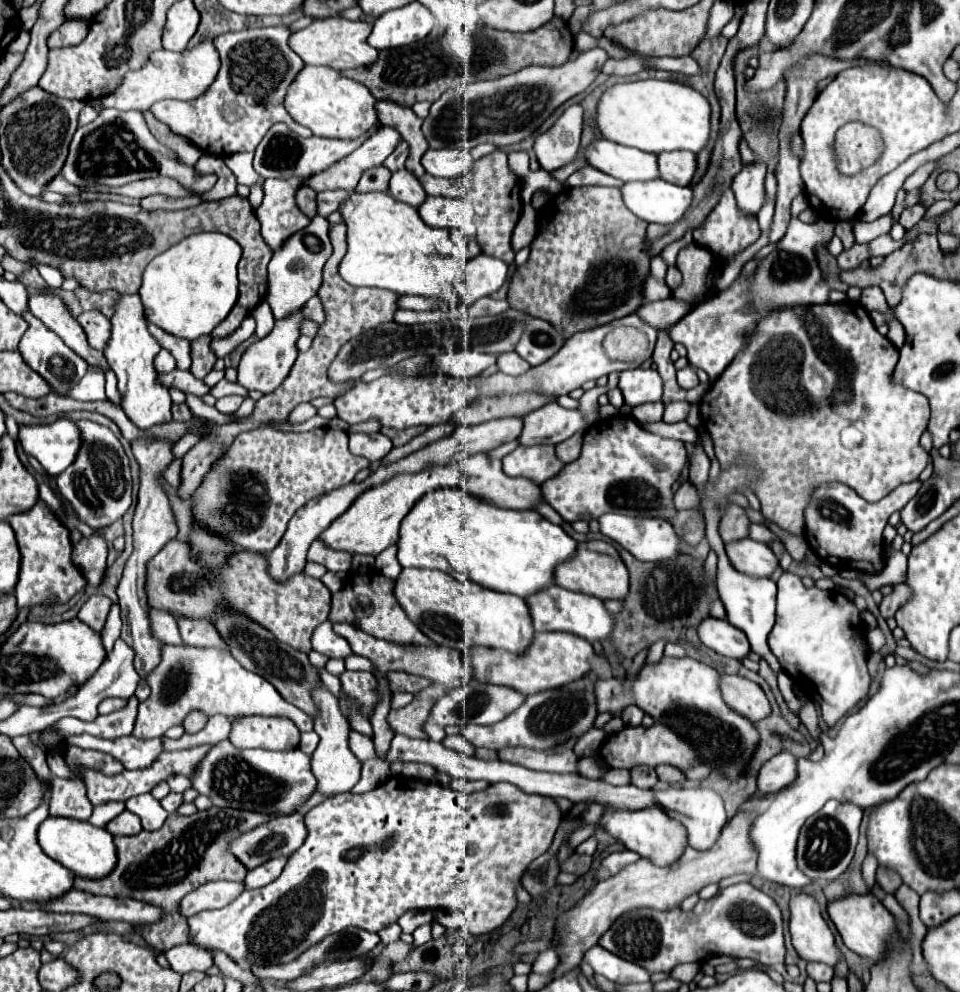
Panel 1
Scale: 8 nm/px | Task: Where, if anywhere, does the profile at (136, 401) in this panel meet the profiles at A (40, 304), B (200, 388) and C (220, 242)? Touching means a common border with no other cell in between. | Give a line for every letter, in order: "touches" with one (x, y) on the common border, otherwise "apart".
A: touches (106, 359)
B: touches (162, 382)
C: touches (142, 307)

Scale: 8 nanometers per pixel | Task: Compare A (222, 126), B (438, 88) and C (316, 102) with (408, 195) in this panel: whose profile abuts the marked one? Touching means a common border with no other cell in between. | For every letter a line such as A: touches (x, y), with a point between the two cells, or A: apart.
A: apart
B: apart
C: apart

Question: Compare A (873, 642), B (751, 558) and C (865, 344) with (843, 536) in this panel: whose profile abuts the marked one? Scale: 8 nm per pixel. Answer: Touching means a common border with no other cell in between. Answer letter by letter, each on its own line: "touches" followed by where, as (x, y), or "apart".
A: apart
B: apart
C: touches (854, 491)

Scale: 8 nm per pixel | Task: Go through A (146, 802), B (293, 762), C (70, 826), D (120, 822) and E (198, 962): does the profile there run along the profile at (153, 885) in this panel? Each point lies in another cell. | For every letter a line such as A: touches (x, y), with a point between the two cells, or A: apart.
A: touches (159, 827)
B: touches (246, 809)
C: touches (108, 874)
D: touches (128, 835)
E: touches (176, 946)

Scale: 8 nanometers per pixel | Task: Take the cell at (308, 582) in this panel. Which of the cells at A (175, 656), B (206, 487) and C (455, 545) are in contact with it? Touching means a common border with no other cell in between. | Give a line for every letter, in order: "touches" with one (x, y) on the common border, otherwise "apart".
A: touches (164, 611)
B: touches (252, 551)
C: apart

